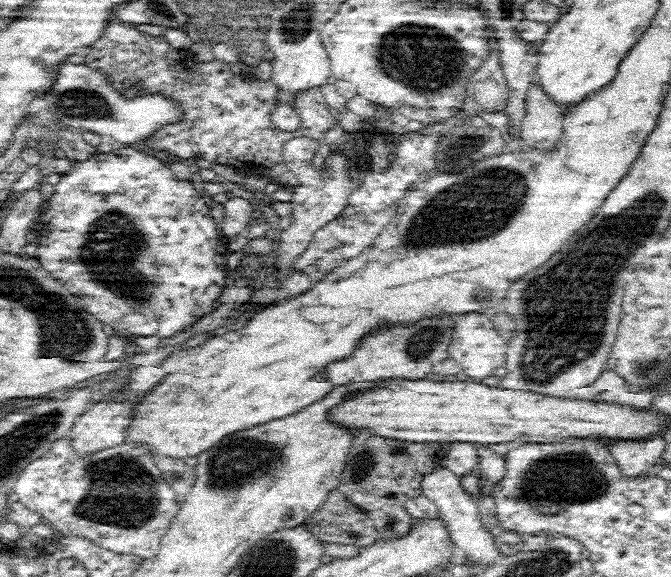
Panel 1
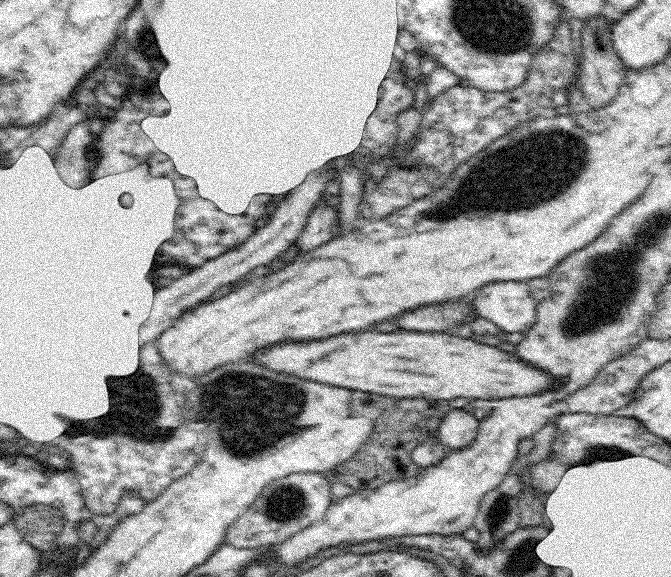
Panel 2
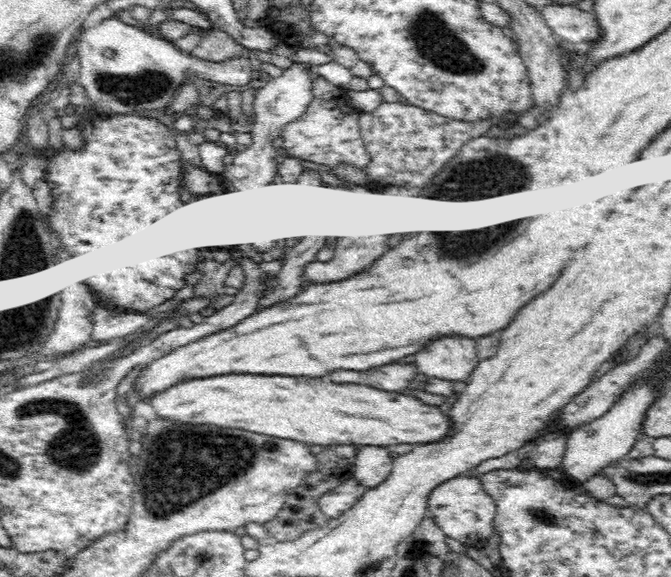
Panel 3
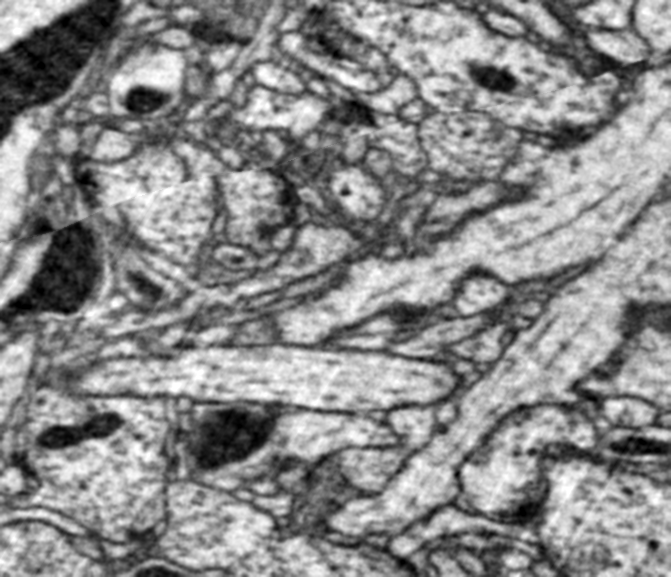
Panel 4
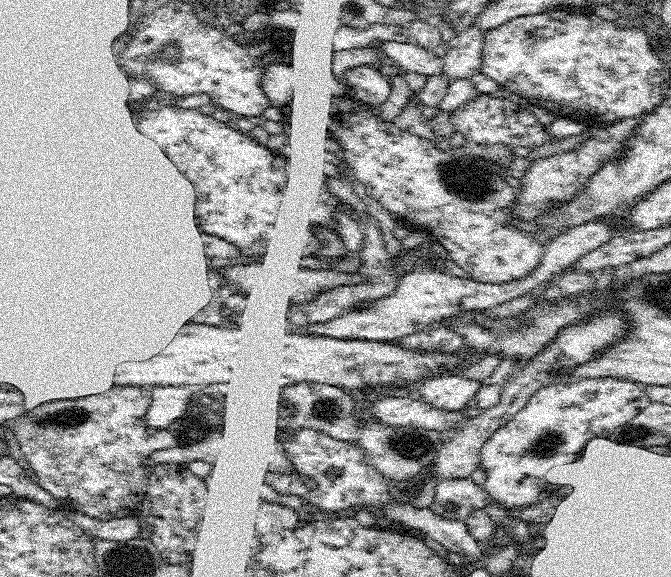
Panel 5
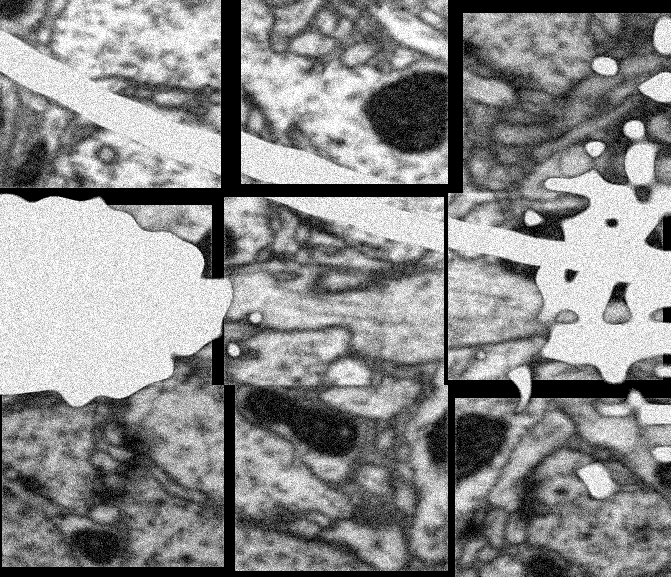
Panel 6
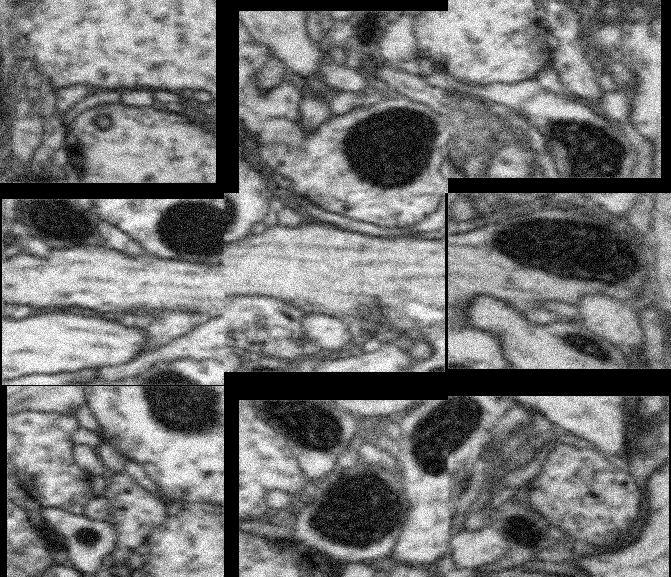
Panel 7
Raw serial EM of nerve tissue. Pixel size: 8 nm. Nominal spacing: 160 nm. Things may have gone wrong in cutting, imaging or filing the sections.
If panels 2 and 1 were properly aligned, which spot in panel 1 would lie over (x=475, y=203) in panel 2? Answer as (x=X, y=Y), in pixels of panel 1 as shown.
(x=414, y=235)

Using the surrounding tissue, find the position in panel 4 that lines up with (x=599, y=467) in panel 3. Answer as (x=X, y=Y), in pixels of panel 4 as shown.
(x=652, y=448)

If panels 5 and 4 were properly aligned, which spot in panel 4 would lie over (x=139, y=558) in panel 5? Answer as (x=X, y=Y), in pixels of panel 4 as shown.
(x=137, y=567)

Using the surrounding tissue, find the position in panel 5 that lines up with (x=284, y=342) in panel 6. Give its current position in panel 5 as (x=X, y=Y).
(x=365, y=338)

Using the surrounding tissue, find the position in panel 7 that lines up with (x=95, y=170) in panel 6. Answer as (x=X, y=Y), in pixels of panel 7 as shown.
(x=102, y=145)

